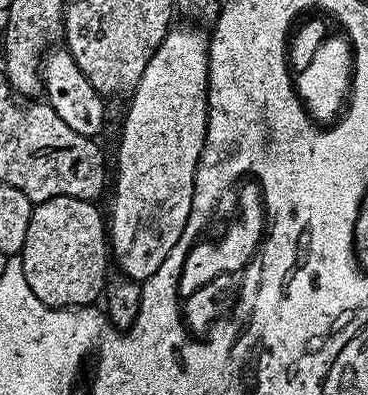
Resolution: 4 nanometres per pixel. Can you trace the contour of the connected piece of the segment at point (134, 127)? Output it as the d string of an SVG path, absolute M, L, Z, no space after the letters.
M184 25L188 27L173 26L167 37L158 45L154 57L150 57L150 65L146 65L146 73L142 73L142 81L138 81L135 91L131 92L127 100L128 112L124 115L124 128L120 131L120 148L116 151L116 171L114 167L114 183L116 179L116 196L112 199L112 219L110 215L110 255L118 266L119 274L130 277L134 281L148 279L158 273L158 265L170 257L170 249L178 245L178 237L182 237L182 229L186 229L186 221L190 217L192 198L194 197L194 181L196 168L200 166L200 154L204 148L204 138L208 128L208 44L209 36L204 35L199 26Z

